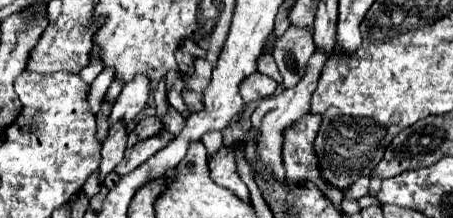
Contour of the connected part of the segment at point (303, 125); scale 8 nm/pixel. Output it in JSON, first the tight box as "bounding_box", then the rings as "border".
{"bounding_box":[283,115,323,185],"border":[[[303,115],[291,127],[283,131],[283,167],[287,181],[303,181],[303,177],[311,177],[315,185],[323,185],[319,177],[319,165],[313,153],[313,139],[319,129],[319,115]]]}

